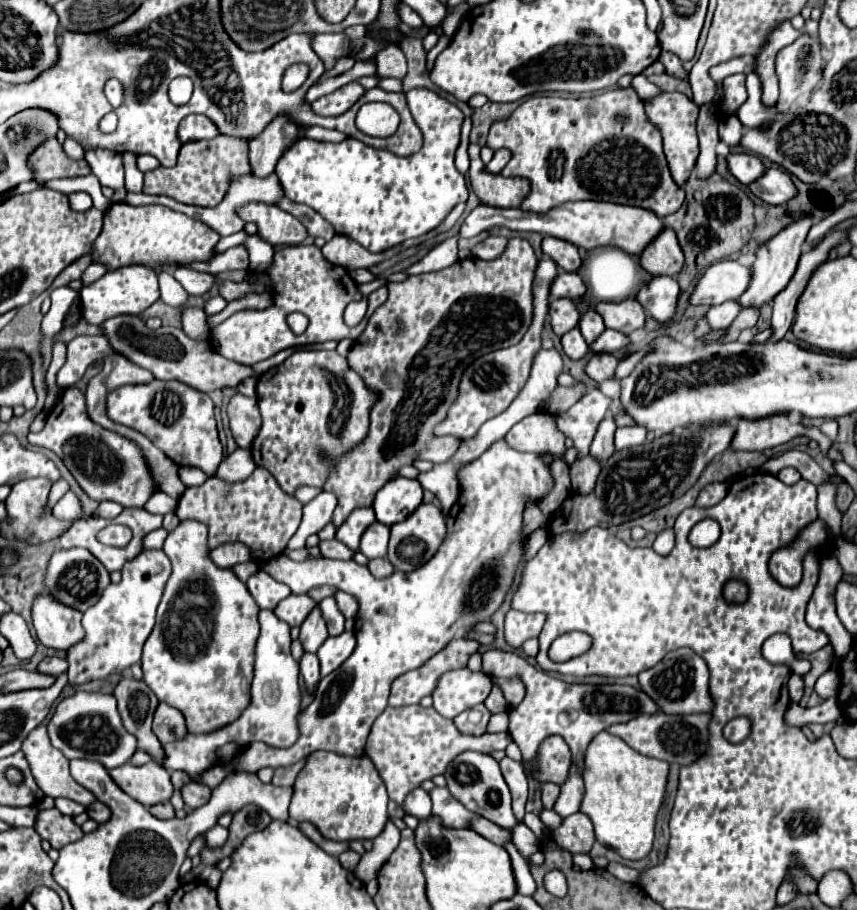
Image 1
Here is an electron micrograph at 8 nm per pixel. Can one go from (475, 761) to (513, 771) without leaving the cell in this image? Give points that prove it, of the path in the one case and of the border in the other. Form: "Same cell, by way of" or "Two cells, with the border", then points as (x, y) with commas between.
Two cells, with the border (499, 762), (504, 780), (506, 780), (512, 795), (514, 814), (519, 821)

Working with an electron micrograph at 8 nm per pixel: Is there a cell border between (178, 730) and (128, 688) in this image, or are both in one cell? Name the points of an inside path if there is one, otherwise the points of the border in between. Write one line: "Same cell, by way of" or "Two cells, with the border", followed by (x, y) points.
Two cells, with the border (159, 702), (153, 717), (152, 728), (154, 734), (156, 734), (158, 740), (160, 740), (160, 742), (163, 745)

